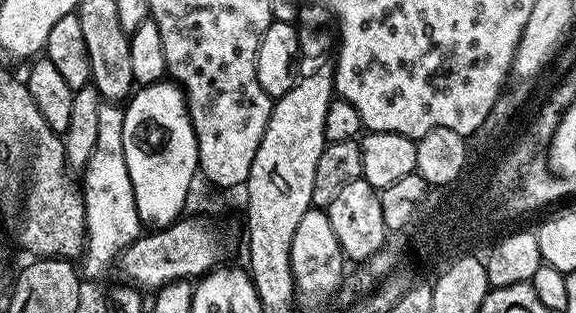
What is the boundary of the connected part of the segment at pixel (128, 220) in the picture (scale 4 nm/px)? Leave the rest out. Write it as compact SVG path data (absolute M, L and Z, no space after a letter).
M114 106L99 107L97 112L97 138L94 152L84 165L82 181L85 202L86 241L83 277L94 280L102 275L106 266L121 255L123 249L134 243L143 231L137 214L133 186L126 168L122 146L123 113Z

